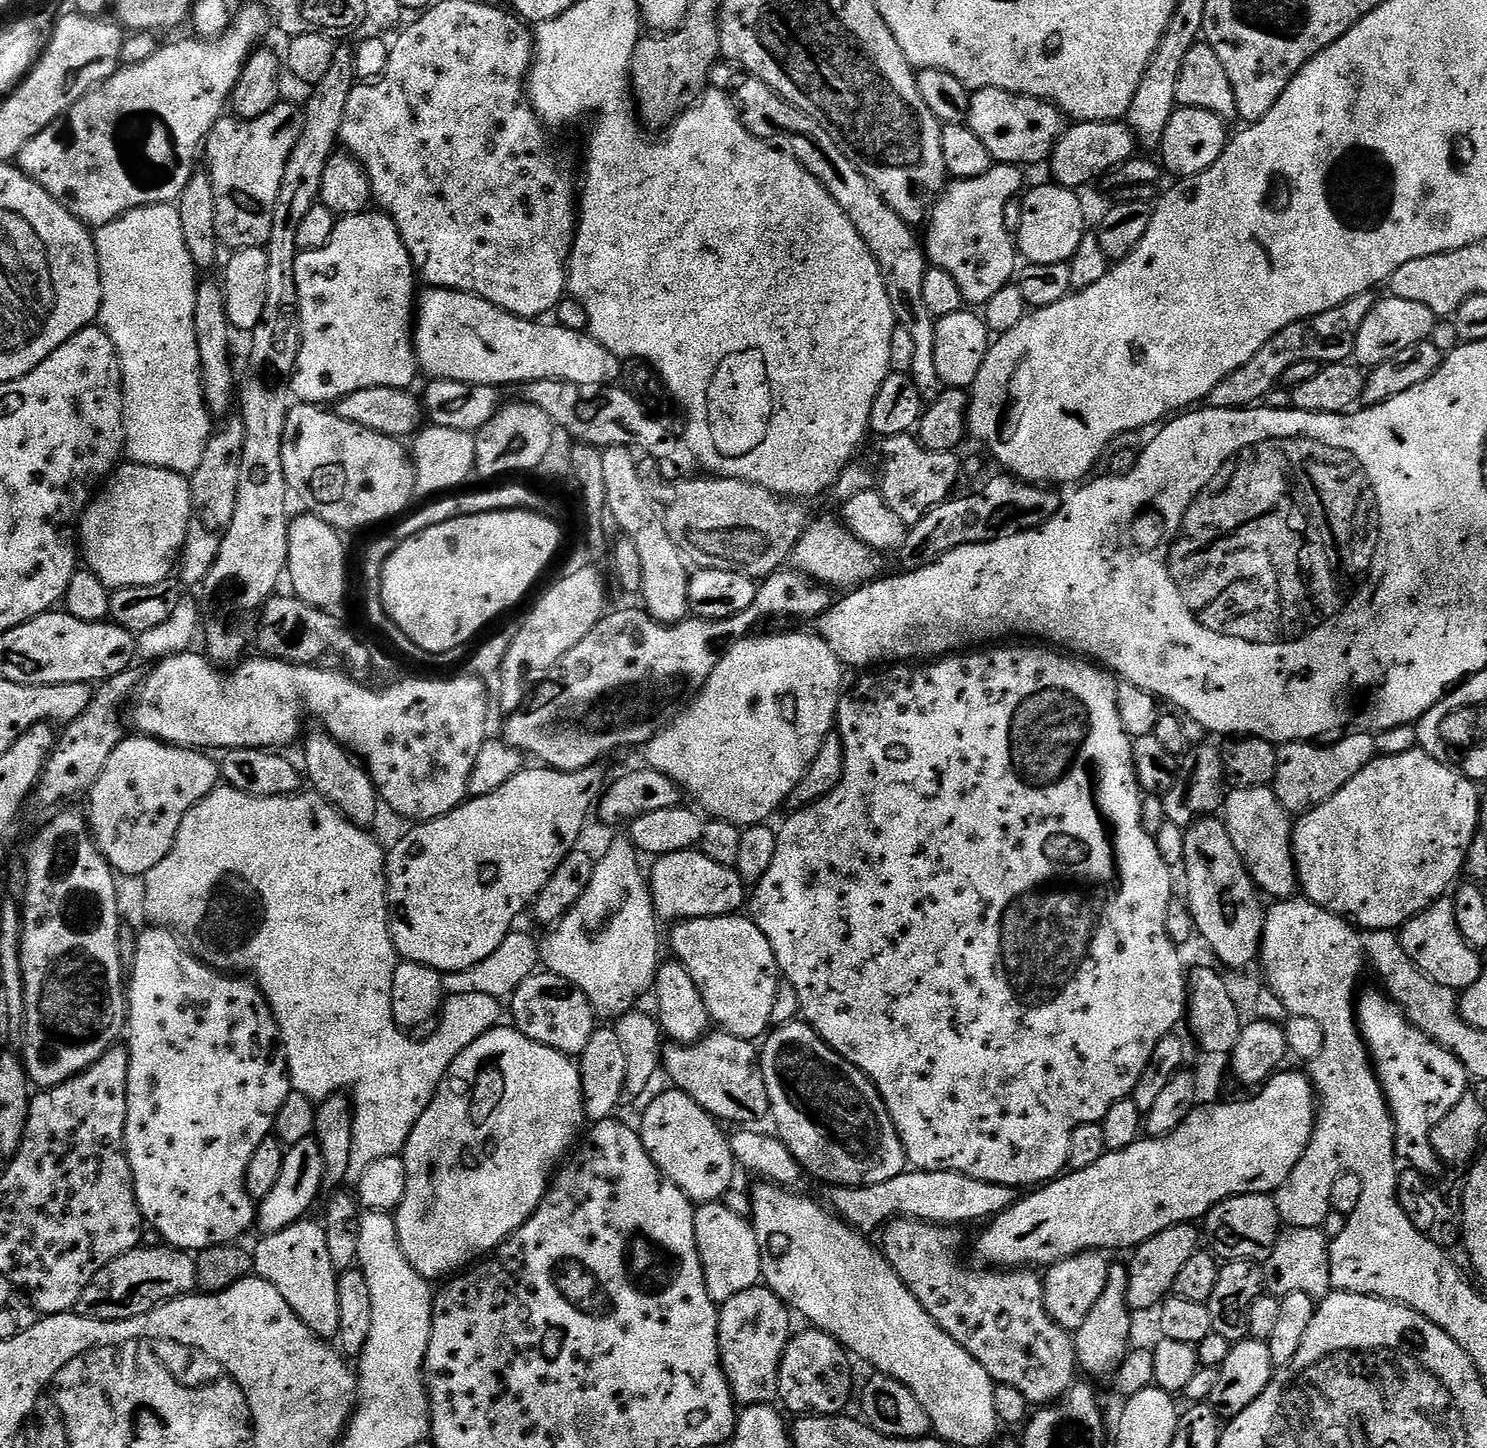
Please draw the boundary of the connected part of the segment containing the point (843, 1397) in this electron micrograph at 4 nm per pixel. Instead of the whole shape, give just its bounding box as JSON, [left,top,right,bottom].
[778,1327,854,1416]

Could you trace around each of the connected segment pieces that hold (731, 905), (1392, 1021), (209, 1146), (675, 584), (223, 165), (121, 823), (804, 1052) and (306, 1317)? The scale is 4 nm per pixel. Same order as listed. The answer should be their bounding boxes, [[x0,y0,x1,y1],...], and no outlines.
[[650,850,746,922],[1355,991,1470,1174],[124,926,290,1254],[598,444,689,624],[206,103,304,250],[86,734,221,878],[758,1018,906,1186],[251,1218,338,1341]]

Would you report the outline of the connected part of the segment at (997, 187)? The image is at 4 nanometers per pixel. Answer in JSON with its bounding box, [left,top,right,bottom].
[922,163,1025,306]

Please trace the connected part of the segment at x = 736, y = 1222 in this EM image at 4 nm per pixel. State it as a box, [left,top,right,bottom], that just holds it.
[694,1202,762,1306]

